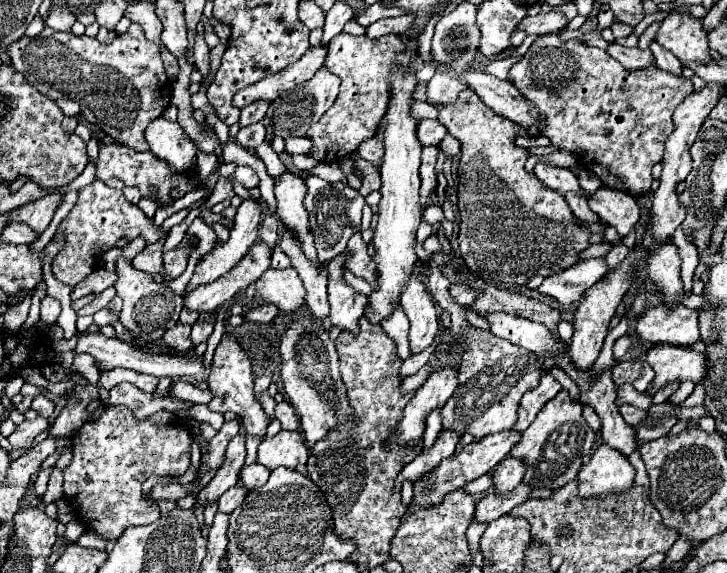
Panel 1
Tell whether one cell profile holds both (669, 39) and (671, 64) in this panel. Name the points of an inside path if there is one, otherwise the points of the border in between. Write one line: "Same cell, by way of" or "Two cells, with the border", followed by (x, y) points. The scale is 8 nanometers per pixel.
Two cells, with the border (655, 40), (656, 43), (664, 47), (665, 50), (671, 51), (681, 61), (681, 64), (683, 64), (683, 66)

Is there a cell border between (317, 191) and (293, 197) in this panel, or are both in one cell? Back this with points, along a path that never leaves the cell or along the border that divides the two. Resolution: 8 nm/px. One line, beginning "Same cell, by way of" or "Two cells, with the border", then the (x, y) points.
Two cells, with the border (305, 178), (307, 195), (304, 199), (304, 205), (308, 210), (318, 259), (321, 262), (329, 263)

